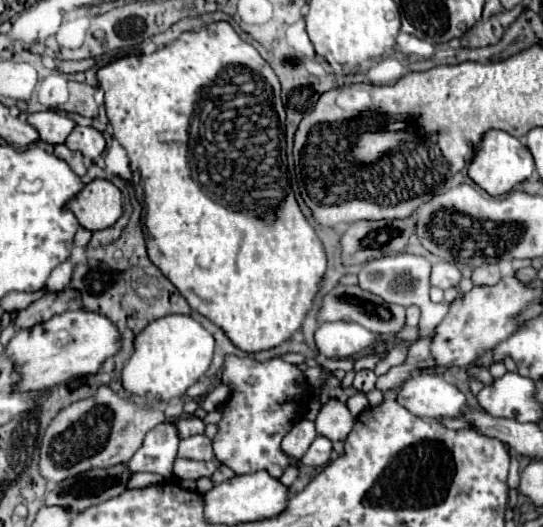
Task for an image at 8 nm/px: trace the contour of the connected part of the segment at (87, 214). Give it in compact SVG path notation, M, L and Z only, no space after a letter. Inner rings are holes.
M93 179L69 203L69 211L87 231L111 227L121 215L121 191L107 179Z

